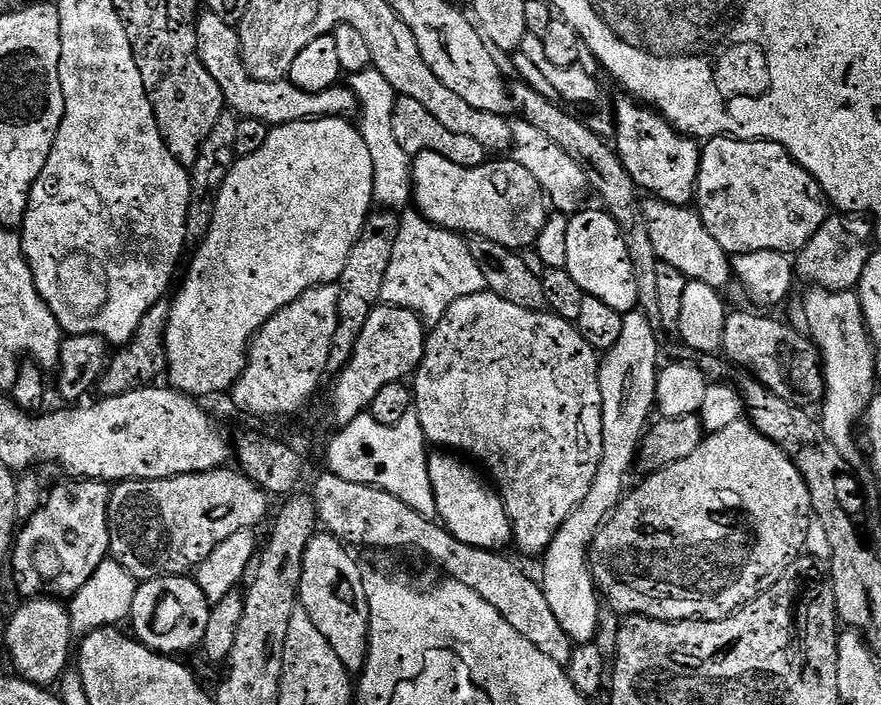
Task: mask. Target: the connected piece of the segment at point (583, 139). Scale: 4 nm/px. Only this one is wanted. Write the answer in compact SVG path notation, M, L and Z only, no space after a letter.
M528 83L512 84L510 91L518 105L518 112L525 116L540 131L541 137L547 138L555 147L561 148L575 160L576 164L588 176L591 191L600 195L599 203L618 222L622 234L626 238L626 246L630 250L630 260L636 267L638 290L640 291L639 307L648 316L653 326L663 325L662 309L658 306L658 270L661 262L656 256L654 242L648 229L648 221L644 218L642 196L636 187L634 178L626 170L615 147L603 135L592 127L591 123L583 122L567 112L555 99L548 99L534 90Z

